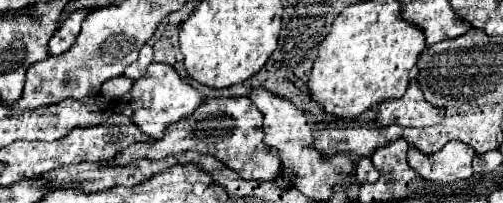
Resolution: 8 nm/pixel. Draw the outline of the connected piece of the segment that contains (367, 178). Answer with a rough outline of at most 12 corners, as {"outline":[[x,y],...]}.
{"outline":[[367,157],[357,159],[357,183],[375,183],[381,171]]}

